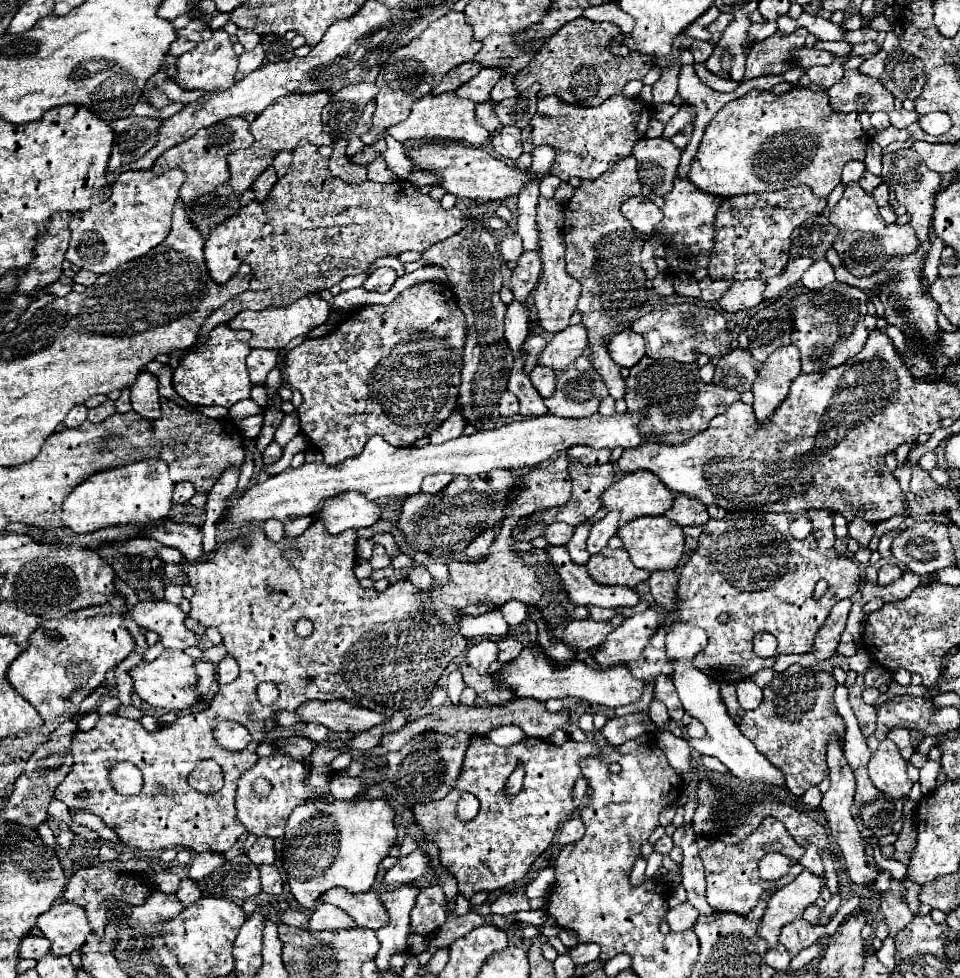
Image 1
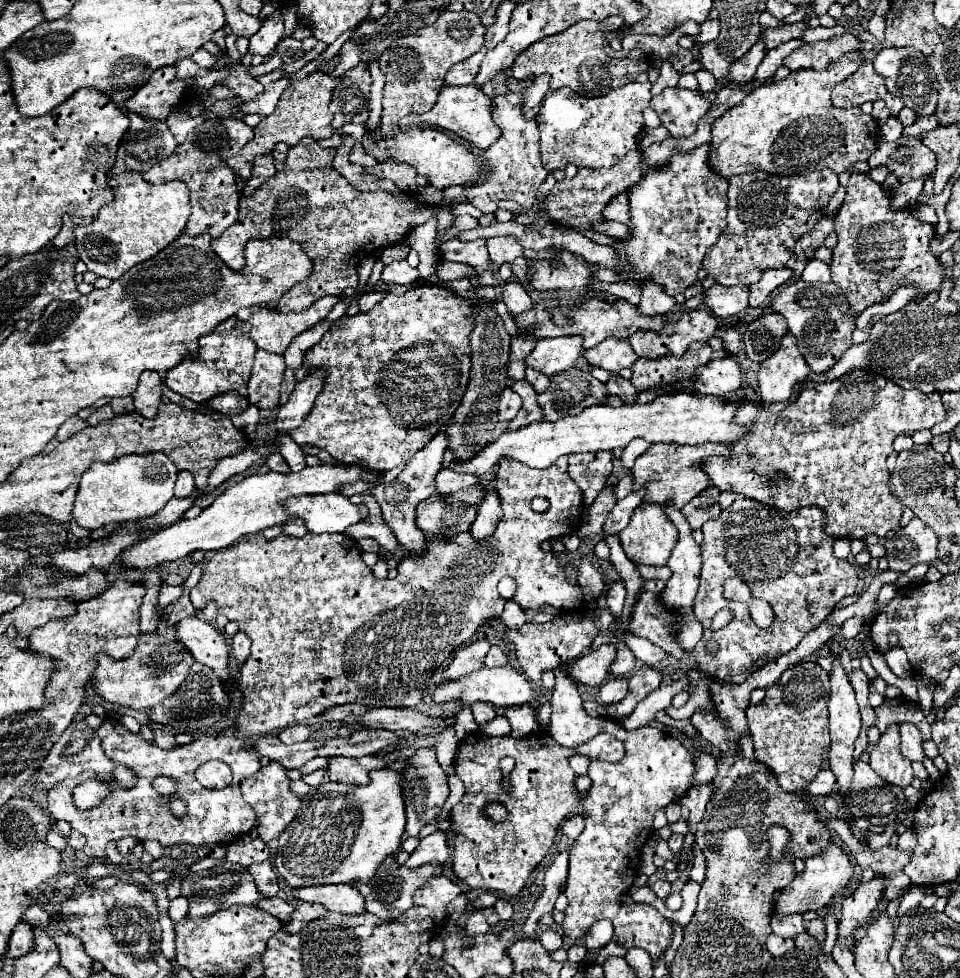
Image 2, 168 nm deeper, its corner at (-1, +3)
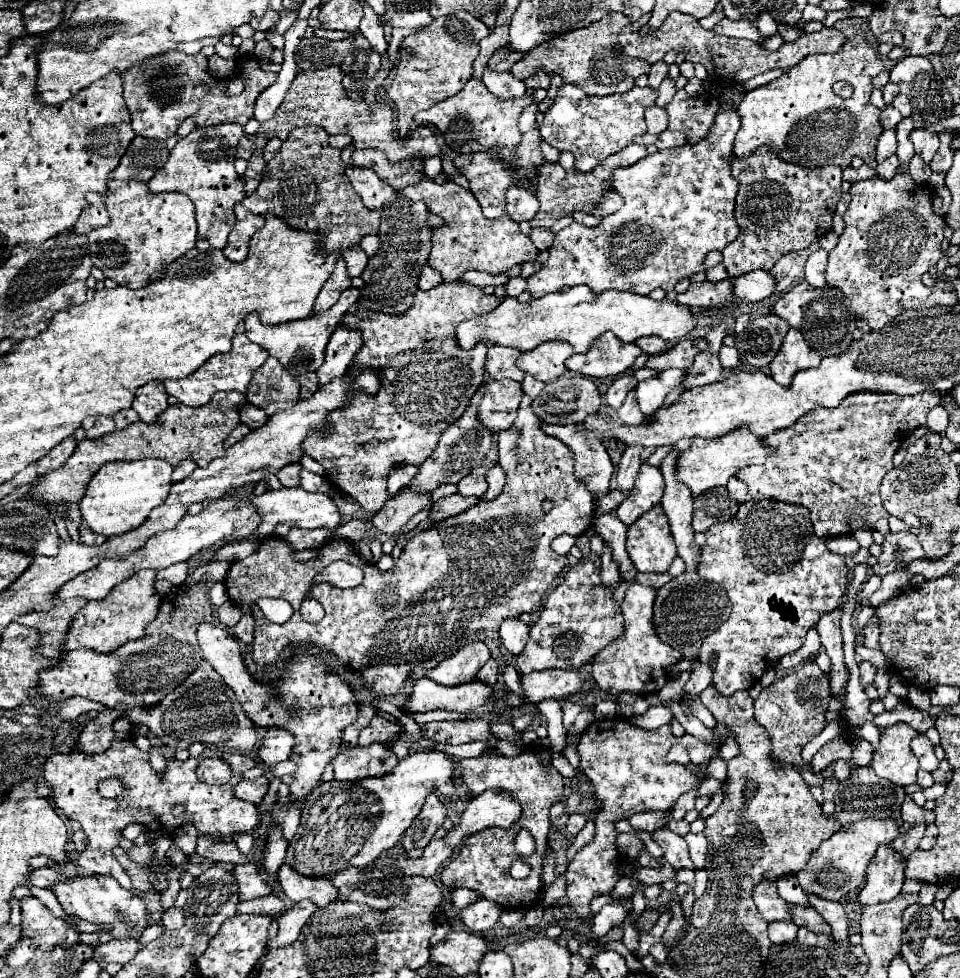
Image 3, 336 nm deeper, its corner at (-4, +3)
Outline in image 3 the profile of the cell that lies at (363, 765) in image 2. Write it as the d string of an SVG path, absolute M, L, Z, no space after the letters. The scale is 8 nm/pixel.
M375 742L365 748L353 748L333 760L335 780L355 782L369 776L385 776L389 770L393 770L393 766L397 766L397 762L399 758L391 746Z

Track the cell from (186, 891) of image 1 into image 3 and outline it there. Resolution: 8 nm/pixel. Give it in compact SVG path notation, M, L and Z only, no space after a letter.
M169 908L163 912L163 926L165 930L177 930L181 928L185 922L185 916L183 916L183 910L179 908Z

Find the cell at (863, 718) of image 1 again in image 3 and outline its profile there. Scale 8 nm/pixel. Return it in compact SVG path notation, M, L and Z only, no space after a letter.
M861 662L859 668L861 668L861 684L863 684L863 688L867 684L873 684L873 680L875 680L875 666L871 662Z

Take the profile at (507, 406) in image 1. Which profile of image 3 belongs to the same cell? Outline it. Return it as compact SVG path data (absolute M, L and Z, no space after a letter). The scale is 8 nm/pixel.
M509 378L487 380L485 396L477 406L477 418L483 428L491 432L501 432L511 428L517 418L517 408L521 404L521 384Z

